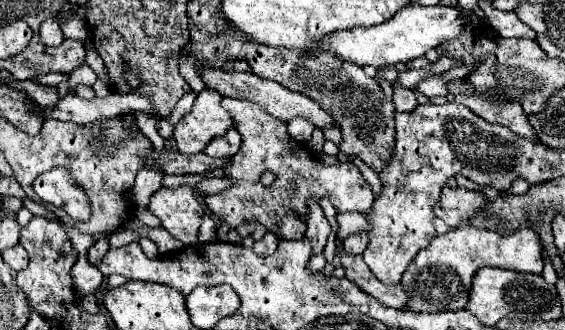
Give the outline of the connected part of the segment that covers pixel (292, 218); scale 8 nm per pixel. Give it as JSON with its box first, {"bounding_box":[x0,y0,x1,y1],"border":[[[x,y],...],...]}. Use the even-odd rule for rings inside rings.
{"bounding_box":[200,98,374,240],"border":[[[222,98],[222,104],[236,120],[236,130],[242,134],[240,152],[222,168],[224,178],[232,180],[232,186],[220,194],[200,194],[204,206],[230,228],[238,228],[244,222],[258,222],[266,226],[278,240],[300,240],[306,230],[308,202],[312,198],[320,200],[328,196],[336,212],[360,212],[368,214],[374,202],[368,182],[362,178],[360,170],[350,162],[340,162],[338,166],[326,166],[314,152],[310,152],[302,142],[296,142],[288,130],[286,122],[272,118],[264,108],[246,98]],[[272,170],[276,182],[266,188],[258,184],[256,172]]]}

